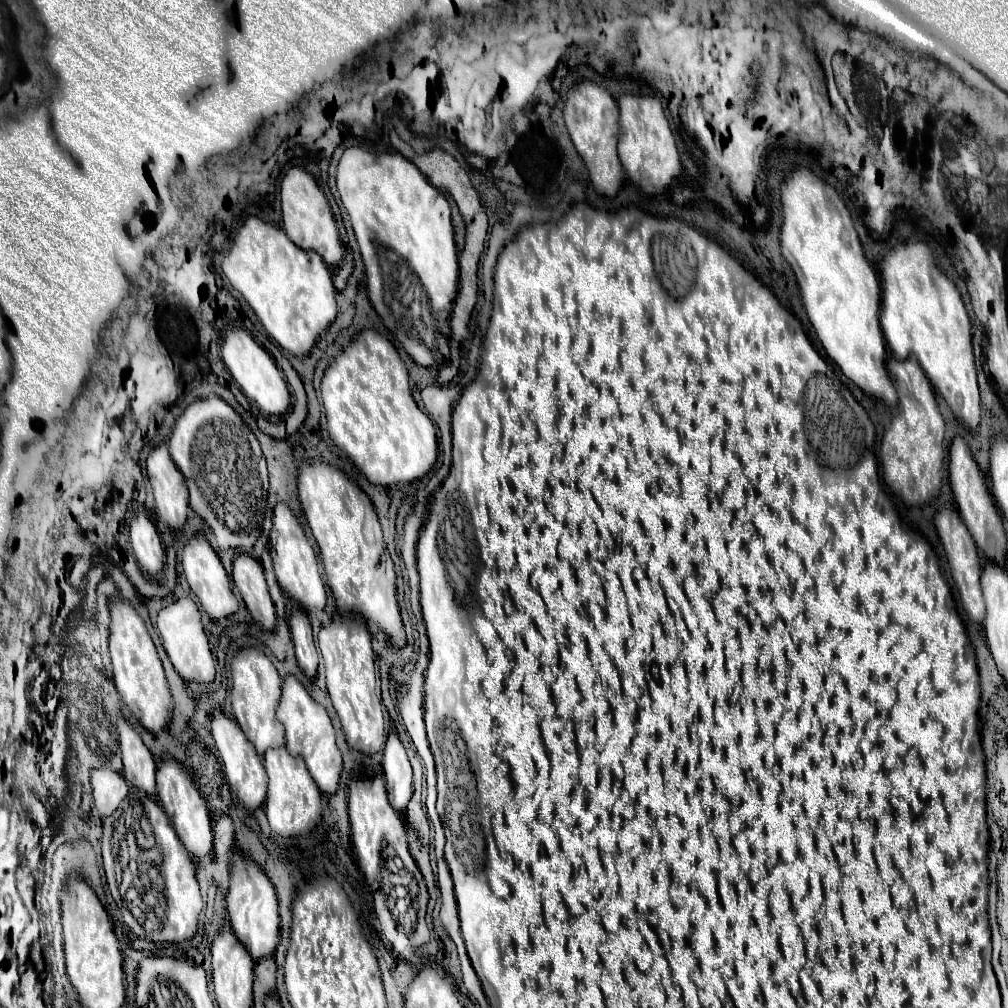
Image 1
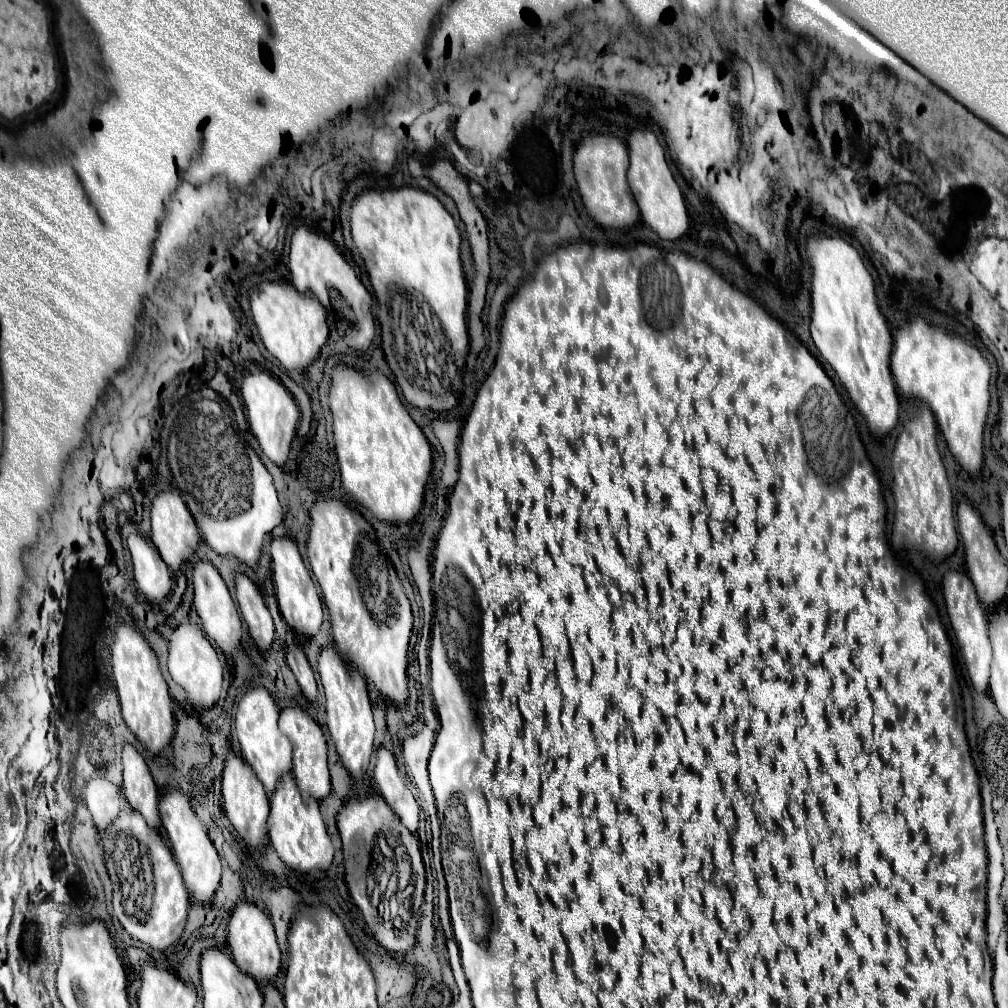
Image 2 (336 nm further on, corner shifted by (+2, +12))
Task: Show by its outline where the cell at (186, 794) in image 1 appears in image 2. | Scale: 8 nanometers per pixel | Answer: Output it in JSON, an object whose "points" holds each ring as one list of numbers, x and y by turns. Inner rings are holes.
{"points":[[169,790,165,792,165,796,159,802,159,814,161,814,161,822,163,828,167,832,175,862,183,874,185,886,191,894,191,898,199,904,211,904,217,888,219,888,219,876,221,876,221,860,217,856,217,850,213,846,213,842,207,836,207,830,203,828,201,820,195,816,189,798,185,794,181,794,179,790]]}

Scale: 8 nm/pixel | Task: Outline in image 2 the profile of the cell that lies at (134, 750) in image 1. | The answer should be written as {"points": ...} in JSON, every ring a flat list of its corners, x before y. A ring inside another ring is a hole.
{"points":[[131,744,123,746,123,796,133,810,143,814,149,828,159,828,161,820,157,810,157,786,143,756]]}

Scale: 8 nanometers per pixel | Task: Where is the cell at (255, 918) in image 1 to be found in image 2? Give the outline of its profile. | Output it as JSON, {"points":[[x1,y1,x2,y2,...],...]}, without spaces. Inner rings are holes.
{"points":[[239,902,235,906,229,922,229,948,233,954,233,962,239,966,239,970,253,976,257,984,275,982,277,974,281,972,281,950,275,938,273,924,269,916,255,904]]}

